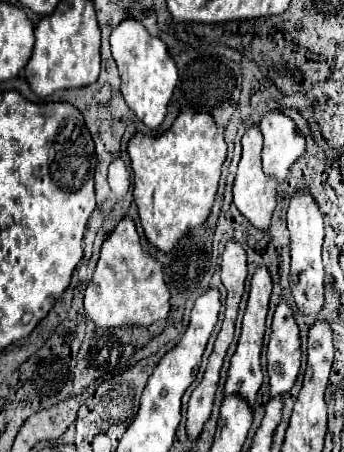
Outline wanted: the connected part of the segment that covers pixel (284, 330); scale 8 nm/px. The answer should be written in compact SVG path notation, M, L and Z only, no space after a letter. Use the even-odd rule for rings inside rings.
M280 303L272 319L272 335L268 343L270 397L288 393L296 383L298 369L300 369L300 333L292 317L290 305Z

